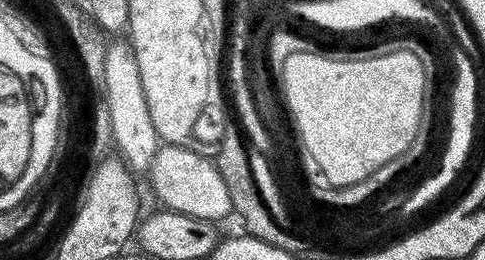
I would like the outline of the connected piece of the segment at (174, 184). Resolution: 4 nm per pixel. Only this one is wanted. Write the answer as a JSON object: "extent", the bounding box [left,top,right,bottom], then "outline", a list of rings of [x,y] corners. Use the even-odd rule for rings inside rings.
{"extent":[149,144,232,222],"outline":[[[163,144],[155,151],[155,157],[151,159],[149,177],[151,176],[151,188],[155,196],[160,200],[164,209],[181,214],[189,214],[198,220],[219,222],[222,216],[232,215],[229,202],[229,190],[225,190],[225,182],[222,181],[214,159],[202,156],[194,152],[194,147],[181,144]]]}

